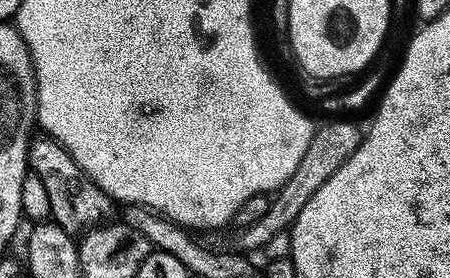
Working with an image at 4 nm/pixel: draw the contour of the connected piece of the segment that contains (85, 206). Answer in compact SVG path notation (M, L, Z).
M34 136L29 146L28 172L37 175L47 191L51 220L63 227L63 231L74 235L108 222L109 212L115 208L113 198L107 196L86 173L82 173L79 163L75 163L73 156L56 139L40 136Z

